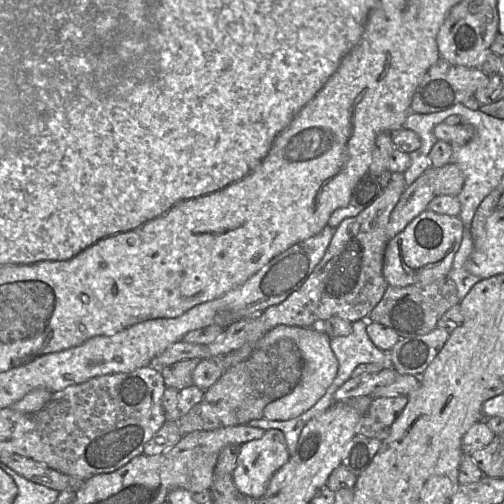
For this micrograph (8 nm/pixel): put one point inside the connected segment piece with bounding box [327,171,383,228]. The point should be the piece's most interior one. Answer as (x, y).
(368, 189)

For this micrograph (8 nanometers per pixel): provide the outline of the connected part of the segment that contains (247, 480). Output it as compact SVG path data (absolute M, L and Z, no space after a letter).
M266 430L264 435L240 446L232 479L237 489L248 496L262 498L273 474L289 459L284 433Z

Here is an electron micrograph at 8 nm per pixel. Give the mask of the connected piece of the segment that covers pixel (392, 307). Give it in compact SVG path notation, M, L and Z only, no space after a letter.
M449 276L429 284L406 287L388 285L382 299L369 313L366 320L393 329L400 338L415 337L428 334L437 328L438 320L459 302L455 283Z

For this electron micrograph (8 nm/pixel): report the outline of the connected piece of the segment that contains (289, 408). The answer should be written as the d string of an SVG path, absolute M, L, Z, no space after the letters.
M278 325L255 343L255 350L268 347L283 339L292 340L301 353L303 362L301 379L291 393L265 406L263 418L268 420L289 420L309 410L323 397L338 370L338 361L330 347L330 338L320 327Z

